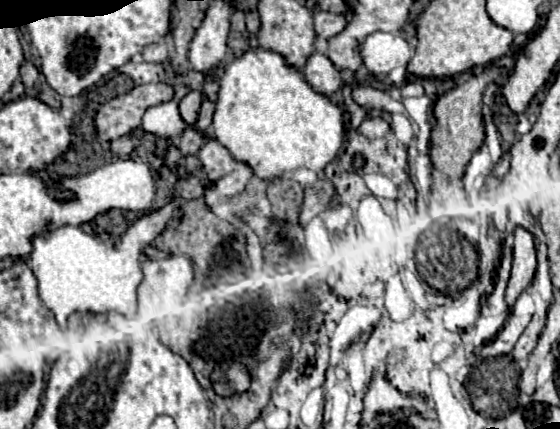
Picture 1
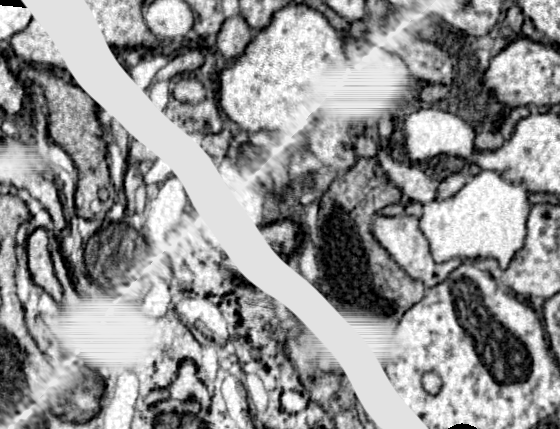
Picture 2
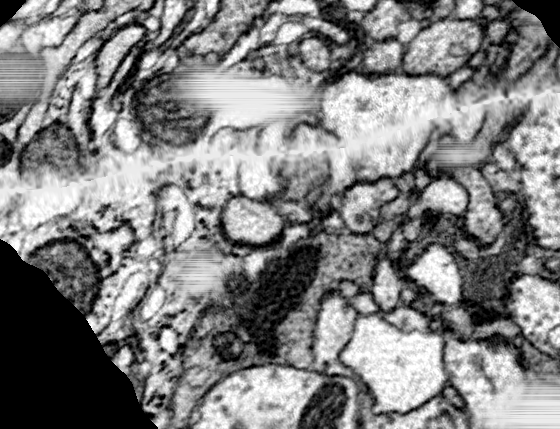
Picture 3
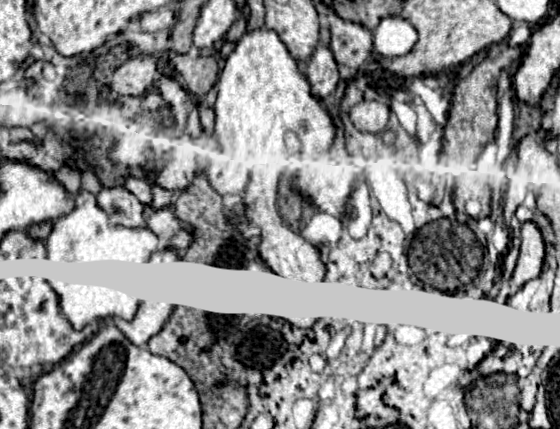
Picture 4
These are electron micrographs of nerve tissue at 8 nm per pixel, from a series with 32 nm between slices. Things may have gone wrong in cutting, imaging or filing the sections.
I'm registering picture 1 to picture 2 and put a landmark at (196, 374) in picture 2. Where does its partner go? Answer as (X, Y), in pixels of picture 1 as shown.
(371, 380)

